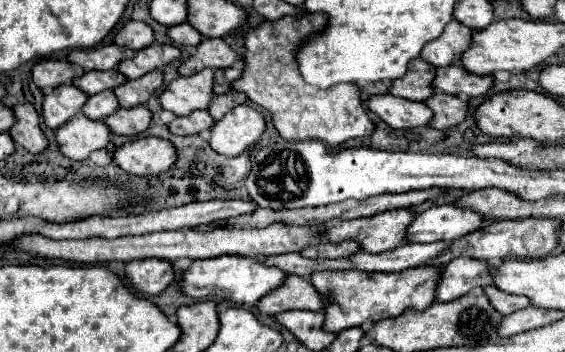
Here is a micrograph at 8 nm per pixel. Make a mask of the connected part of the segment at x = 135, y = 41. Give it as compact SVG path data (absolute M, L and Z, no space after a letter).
M128 21L124 27L114 35L114 43L120 47L128 47L132 51L144 49L144 45L154 43L152 29L142 21Z

